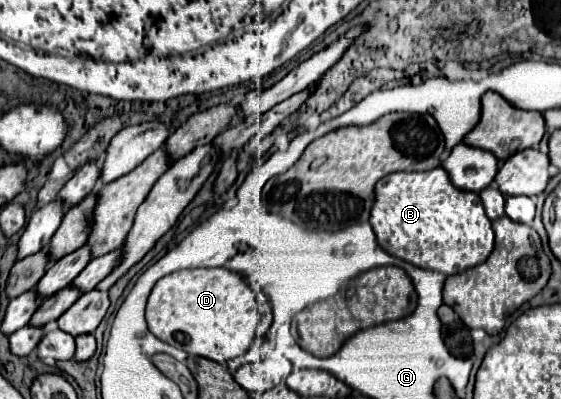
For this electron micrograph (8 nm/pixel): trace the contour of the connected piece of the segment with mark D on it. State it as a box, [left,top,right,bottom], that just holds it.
[147,268,268,364]

